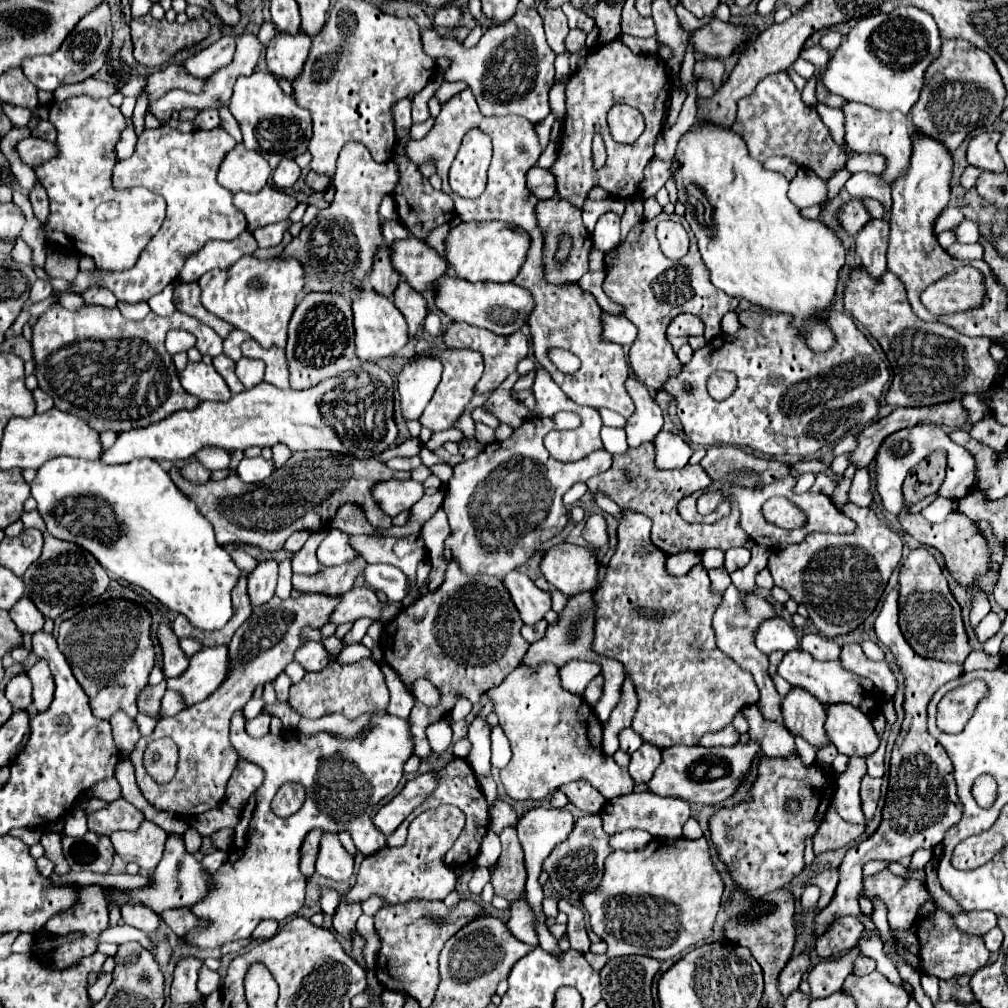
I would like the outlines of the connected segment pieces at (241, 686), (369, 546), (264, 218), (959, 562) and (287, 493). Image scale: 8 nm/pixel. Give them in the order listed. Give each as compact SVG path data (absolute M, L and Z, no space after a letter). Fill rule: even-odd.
M302 594L298 600L280 600L272 598L236 630L234 638L228 644L228 674L226 680L212 696L198 704L198 712L182 712L182 718L162 718L152 736L141 737L130 754L130 760L136 770L136 782L148 800L160 812L172 812L184 818L196 818L212 808L216 808L224 800L224 788L232 774L232 766L236 766L238 752L230 742L230 720L236 712L240 712L246 702L252 698L256 686L264 686L292 662L294 650L302 644L300 630L302 626L322 628L324 618L336 606L336 598L324 598L324 594ZM168 736L174 740L180 752L178 770L170 784L156 784L142 766L142 754L150 740Z
M354 536L352 546L356 546L356 550L362 550L362 556L366 558L366 562L394 564L404 574L408 574L412 582L410 588L416 586L416 566L426 556L426 546L420 536L410 536L406 540L389 536L380 540Z
M266 186L256 196L234 194L234 204L244 212L248 220L246 230L254 232L256 228L262 228L266 224L286 220L298 202L290 194L284 194L272 186Z
M906 506L906 508L900 510L898 520L900 520L902 530L908 532L912 538L916 538L920 544L934 546L934 548L938 548L938 550L944 554L944 560L946 560L948 570L954 574L954 578L956 578L962 586L968 586L968 584L980 580L980 576L990 568L986 542L984 542L984 538L980 536L980 532L976 530L976 526L972 524L972 520L970 520L966 514L962 514L962 512L956 510L956 512L952 512L942 524L932 524L932 522L928 522L924 516L910 514L910 510L908 510L908 506Z
M312 450L294 452L282 468L278 468L260 484L244 484L234 470L230 470L224 480L208 480L206 484L192 484L184 480L178 474L178 468L172 468L170 476L178 490L196 502L198 510L212 522L216 542L220 546L250 544L262 552L274 554L298 530L308 530L312 534L326 530L340 506L348 502L358 504L372 526L390 530L392 518L376 508L376 502L370 496L370 486L392 478L408 480L410 472L392 470L374 458L360 460L360 466L336 466L336 454L326 450ZM336 478L344 478L344 482L336 482Z

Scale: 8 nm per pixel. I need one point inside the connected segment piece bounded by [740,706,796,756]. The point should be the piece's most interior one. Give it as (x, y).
(776, 740)

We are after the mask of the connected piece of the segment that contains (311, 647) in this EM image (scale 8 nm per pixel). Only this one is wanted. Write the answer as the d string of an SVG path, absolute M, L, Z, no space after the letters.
M306 642L296 650L294 662L298 662L306 672L318 672L328 664L328 654L320 642Z

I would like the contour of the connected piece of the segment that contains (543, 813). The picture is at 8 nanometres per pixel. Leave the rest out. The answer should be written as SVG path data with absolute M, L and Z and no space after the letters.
M538 806L538 808L532 808L528 810L516 824L516 830L518 830L518 838L520 838L520 844L524 848L524 863L527 870L528 878L526 882L527 900L531 906L531 909L536 915L535 928L538 935L539 946L548 952L556 956L562 956L563 951L558 947L558 940L549 932L547 925L545 924L545 915L543 913L542 901L544 899L544 893L541 885L539 884L540 870L542 870L542 862L546 860L546 856L552 852L552 848L556 844L560 844L564 838L568 838L572 826L574 826L574 816L566 810L558 810L558 808L552 808L552 806Z

